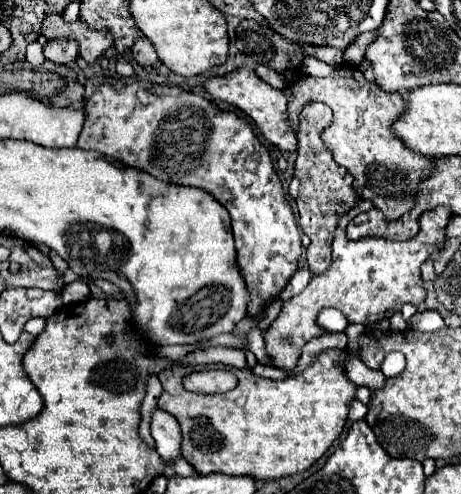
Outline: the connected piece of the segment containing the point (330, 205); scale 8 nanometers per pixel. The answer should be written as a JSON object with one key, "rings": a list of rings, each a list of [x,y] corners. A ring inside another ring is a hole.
{"rings":[[[309,102],[299,114],[299,120],[301,120],[297,134],[299,156],[295,162],[295,176],[299,178],[301,186],[299,186],[299,198],[295,202],[299,208],[299,224],[303,232],[311,238],[311,244],[307,246],[307,264],[313,274],[319,274],[331,264],[331,240],[339,224],[339,218],[345,216],[345,212],[349,212],[359,198],[351,190],[353,176],[333,160],[331,152],[325,148],[325,144],[319,138],[323,128],[331,124],[331,108],[321,102]]]}

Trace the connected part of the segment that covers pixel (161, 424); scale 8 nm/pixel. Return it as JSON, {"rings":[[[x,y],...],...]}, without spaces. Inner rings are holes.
{"rings":[[[161,408],[153,410],[151,416],[151,434],[157,442],[157,452],[159,456],[169,462],[177,456],[181,456],[181,432],[179,432],[179,424],[177,418]]]}

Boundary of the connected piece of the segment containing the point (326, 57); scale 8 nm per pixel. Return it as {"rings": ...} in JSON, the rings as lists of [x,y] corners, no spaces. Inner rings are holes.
{"rings":[[[299,44],[303,48],[303,54],[313,54],[317,56],[319,60],[331,64],[331,66],[339,66],[343,64],[343,52],[341,50],[335,50],[335,48],[317,48],[317,46],[311,46],[311,44]]]}

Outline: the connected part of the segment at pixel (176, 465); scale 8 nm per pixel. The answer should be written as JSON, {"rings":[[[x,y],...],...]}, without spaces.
{"rings":[[[177,458],[177,460],[173,460],[173,464],[167,464],[177,476],[193,476],[195,474],[195,470],[189,466],[189,462],[185,462],[183,458]]]}

